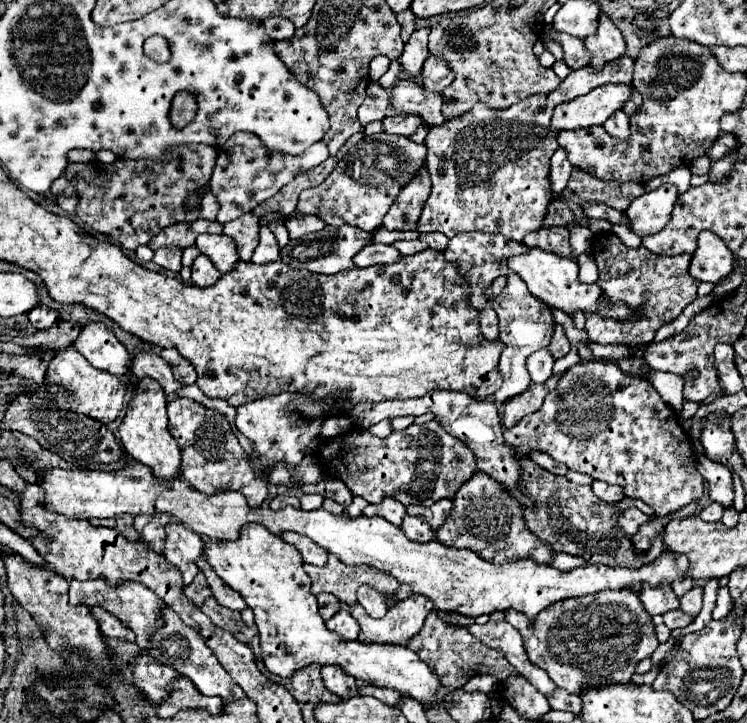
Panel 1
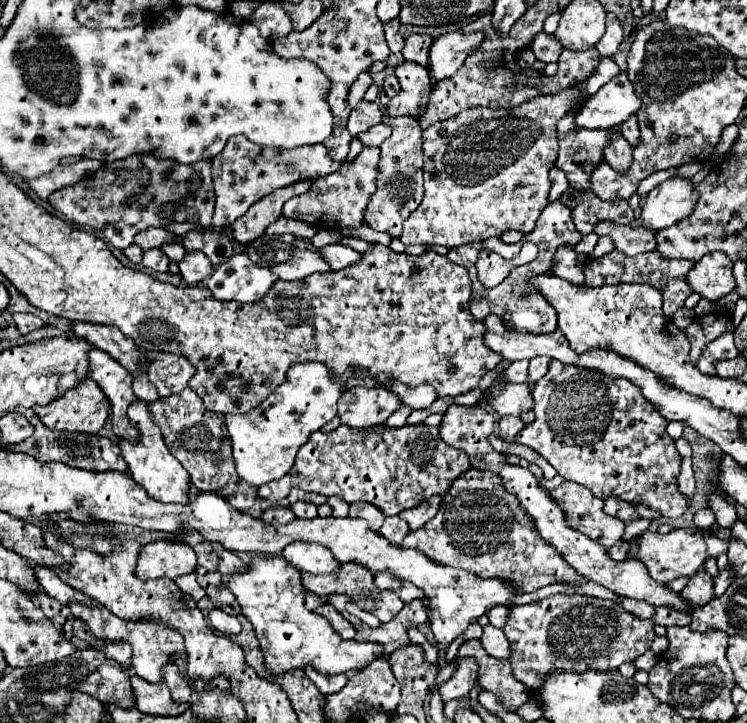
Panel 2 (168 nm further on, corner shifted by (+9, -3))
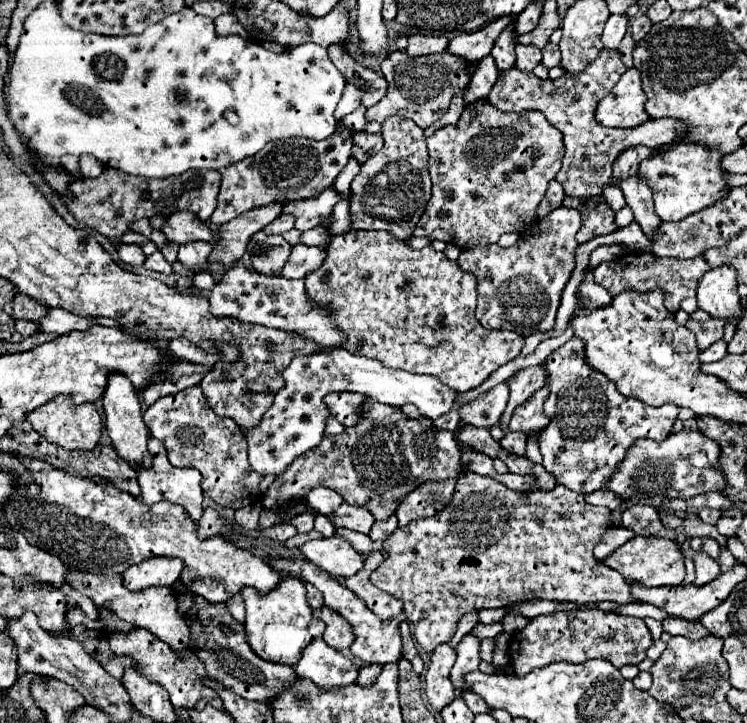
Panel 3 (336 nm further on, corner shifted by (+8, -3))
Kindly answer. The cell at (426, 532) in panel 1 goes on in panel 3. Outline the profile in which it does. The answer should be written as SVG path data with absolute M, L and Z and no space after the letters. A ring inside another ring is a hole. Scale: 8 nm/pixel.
M391 515L391 517L385 519L385 521L375 521L369 537L371 537L373 541L385 541L395 529L397 529L397 517Z

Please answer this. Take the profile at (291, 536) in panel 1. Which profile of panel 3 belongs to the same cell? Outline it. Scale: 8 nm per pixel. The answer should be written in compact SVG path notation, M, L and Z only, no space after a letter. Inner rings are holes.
M329 537L319 541L309 541L299 547L303 557L327 571L331 577L351 577L363 567L363 557L357 553L351 543L343 537Z

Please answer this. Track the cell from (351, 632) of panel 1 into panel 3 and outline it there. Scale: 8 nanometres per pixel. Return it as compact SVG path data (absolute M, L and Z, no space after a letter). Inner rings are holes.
M321 607L313 615L327 625L327 629L323 633L323 639L325 639L325 643L329 647L333 647L337 651L343 651L353 643L353 637L355 637L353 629L351 629L351 625L347 621L343 621L343 617L339 613L331 611L329 607Z

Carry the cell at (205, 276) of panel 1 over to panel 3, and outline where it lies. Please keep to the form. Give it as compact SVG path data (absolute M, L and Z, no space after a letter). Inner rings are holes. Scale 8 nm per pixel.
M195 241L195 243L187 243L179 247L179 255L177 261L191 269L191 267L201 267L203 263L207 263L207 257L211 253L213 245L211 243L203 243L203 241Z

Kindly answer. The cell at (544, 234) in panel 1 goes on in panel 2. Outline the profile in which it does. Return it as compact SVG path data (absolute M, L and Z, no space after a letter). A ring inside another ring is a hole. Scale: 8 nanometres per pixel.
M562 247L558 253L558 263L554 265L554 275L566 279L574 285L584 285L584 265L578 265L578 255L572 247Z

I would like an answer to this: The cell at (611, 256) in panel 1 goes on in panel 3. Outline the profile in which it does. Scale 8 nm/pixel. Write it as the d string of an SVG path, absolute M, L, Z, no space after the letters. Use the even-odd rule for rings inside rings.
M629 253L629 259L617 259L609 263L601 263L595 267L595 283L605 287L609 295L617 295L627 289L665 289L665 307L675 313L679 311L679 303L689 297L691 293L695 295L699 279L709 271L711 267L703 257L699 259L675 259L675 257L655 257L651 253Z

